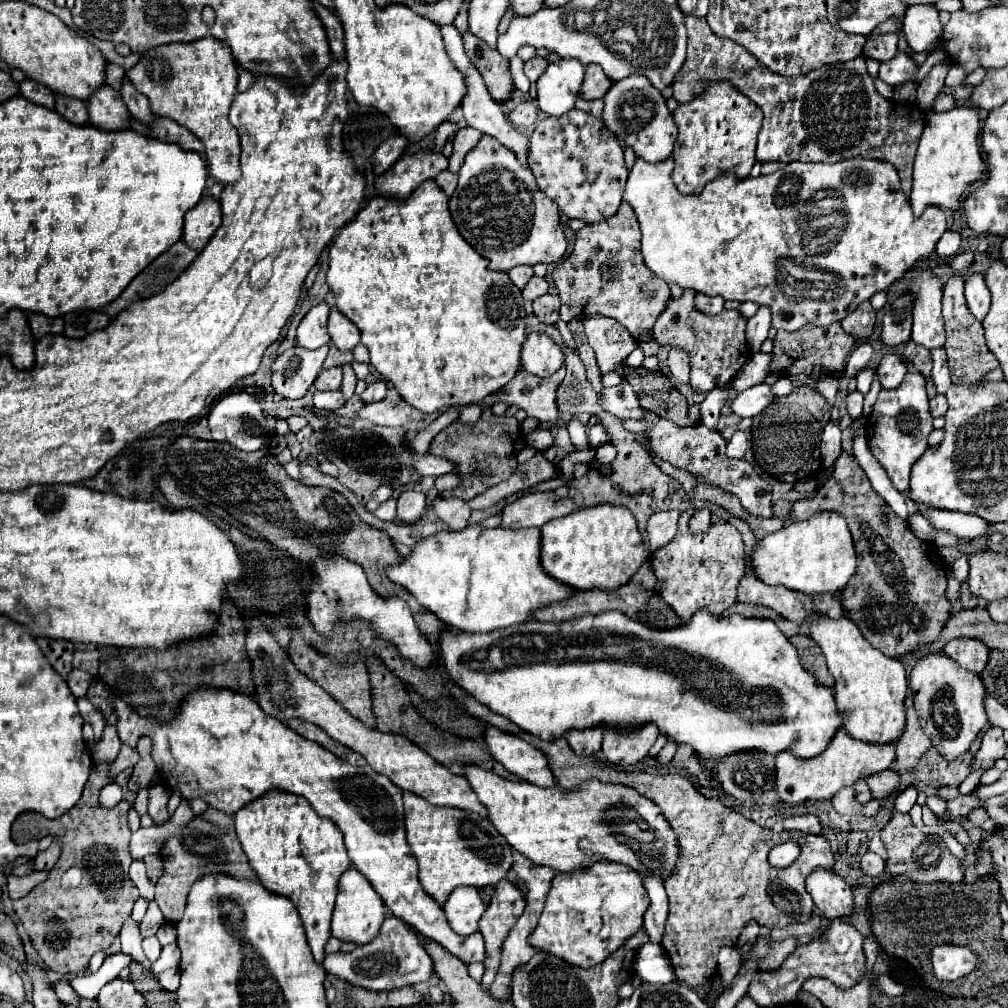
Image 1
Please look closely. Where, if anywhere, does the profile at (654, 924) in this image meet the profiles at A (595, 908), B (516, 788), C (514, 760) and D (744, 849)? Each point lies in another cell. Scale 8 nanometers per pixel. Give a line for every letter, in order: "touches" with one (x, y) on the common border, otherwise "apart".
A: touches (648, 900)
B: touches (654, 875)
C: apart
D: touches (668, 910)

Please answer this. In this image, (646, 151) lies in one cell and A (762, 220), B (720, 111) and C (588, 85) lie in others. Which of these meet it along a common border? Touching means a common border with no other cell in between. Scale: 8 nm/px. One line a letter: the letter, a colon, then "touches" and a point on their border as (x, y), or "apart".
A: touches (653, 162)
B: touches (676, 133)
C: touches (607, 90)

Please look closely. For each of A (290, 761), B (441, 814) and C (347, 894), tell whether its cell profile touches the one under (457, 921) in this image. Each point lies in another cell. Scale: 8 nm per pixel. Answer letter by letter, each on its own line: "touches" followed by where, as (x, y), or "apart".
A: touches (451, 926)
B: touches (458, 887)
C: apart

